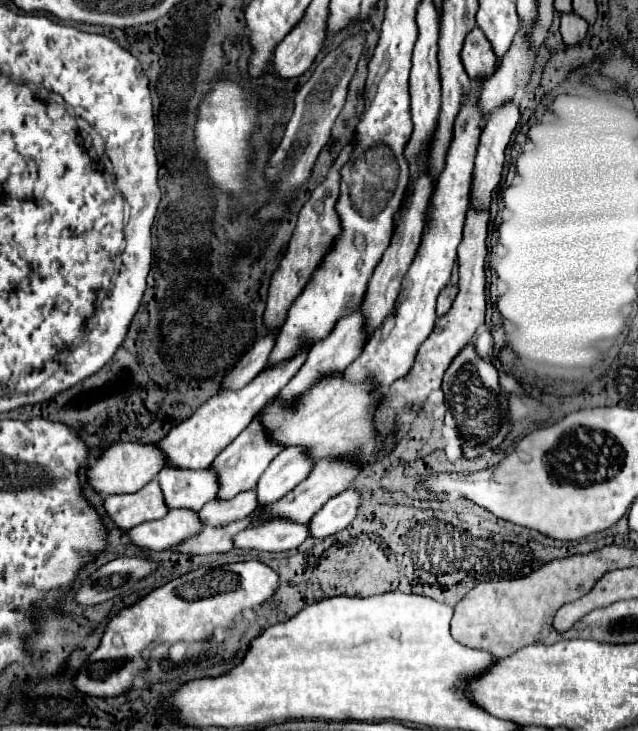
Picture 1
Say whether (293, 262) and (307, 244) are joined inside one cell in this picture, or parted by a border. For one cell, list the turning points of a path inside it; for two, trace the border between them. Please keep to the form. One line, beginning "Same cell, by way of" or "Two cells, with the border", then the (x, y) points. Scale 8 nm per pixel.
Same cell, by way of (299, 250)

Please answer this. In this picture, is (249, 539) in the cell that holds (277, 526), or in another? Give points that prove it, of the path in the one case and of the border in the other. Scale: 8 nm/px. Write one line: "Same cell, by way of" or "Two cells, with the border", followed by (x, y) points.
Same cell, by way of (266, 538)

